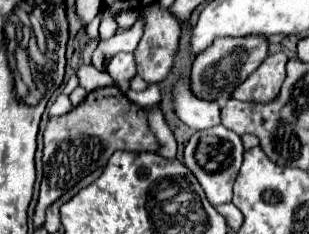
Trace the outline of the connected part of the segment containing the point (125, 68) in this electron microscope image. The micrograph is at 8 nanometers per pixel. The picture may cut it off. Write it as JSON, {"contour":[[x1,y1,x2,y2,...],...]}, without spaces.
{"contour":[[120,52,112,58,112,62,108,64,106,72,114,78,114,82,118,82,118,88,122,88,124,94,128,94,130,90,130,80,136,76,136,66,134,66,134,54,126,54]]}

